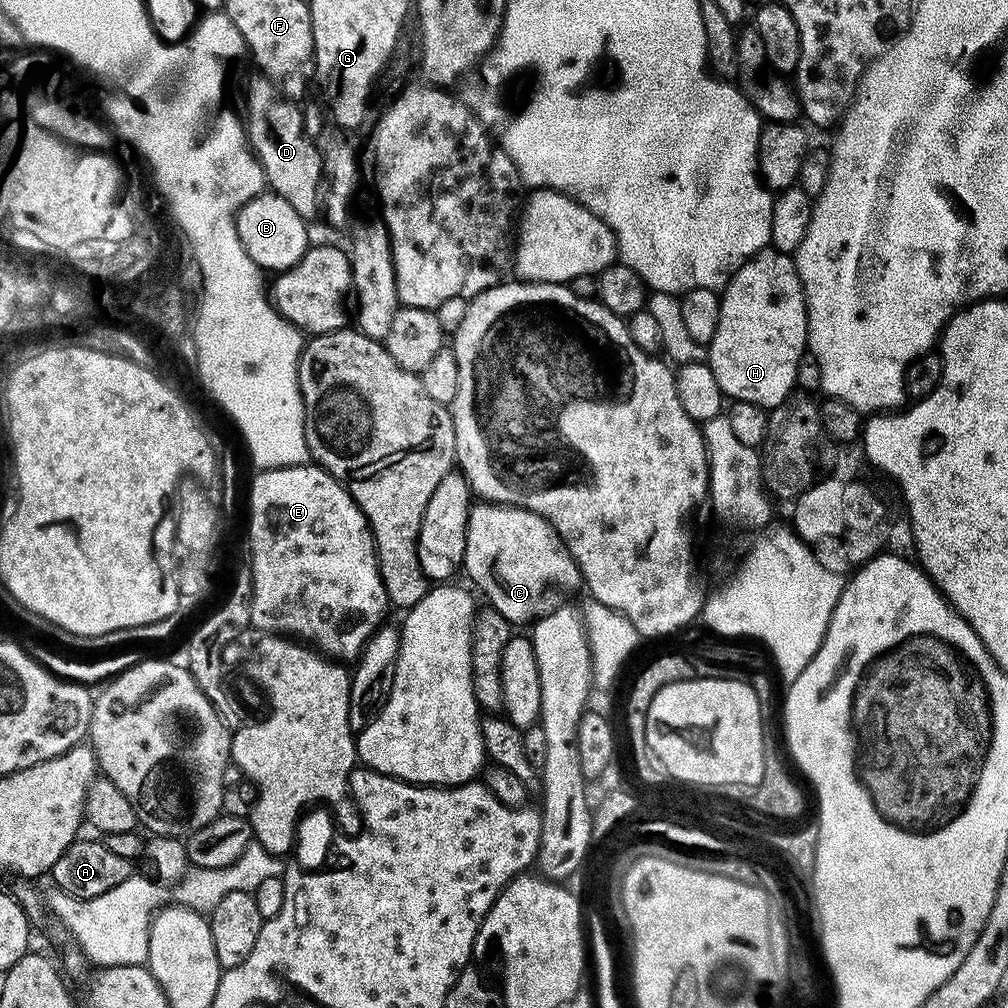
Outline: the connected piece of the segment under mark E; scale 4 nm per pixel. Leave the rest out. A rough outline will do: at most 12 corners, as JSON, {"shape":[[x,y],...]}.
{"shape":[[312,462],[251,477],[251,627],[355,661],[390,608]]}

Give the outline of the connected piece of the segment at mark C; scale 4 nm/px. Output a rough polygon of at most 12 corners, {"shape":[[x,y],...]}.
{"shape":[[473,503],[463,571],[513,626],[580,567],[549,520]]}

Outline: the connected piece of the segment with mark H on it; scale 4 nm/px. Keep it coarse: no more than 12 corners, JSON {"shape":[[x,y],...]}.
{"shape":[[769,246],[724,285],[707,366],[771,410],[808,348],[803,282]]}

